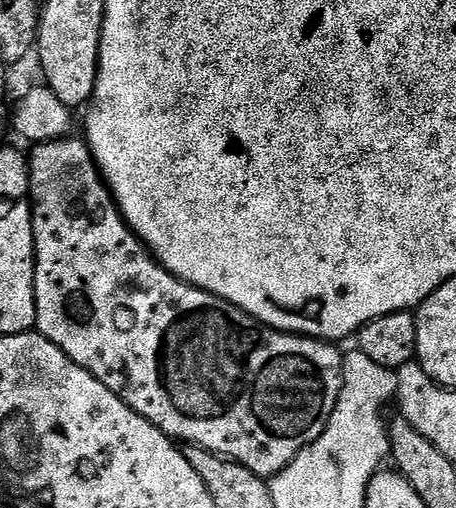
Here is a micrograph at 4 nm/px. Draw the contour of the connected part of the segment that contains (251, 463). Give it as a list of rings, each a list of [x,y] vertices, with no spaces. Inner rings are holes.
[[[68,136],[52,142],[40,142],[29,154],[31,172],[31,223],[35,237],[35,324],[34,329],[49,339],[73,364],[85,368],[109,392],[113,392],[122,402],[129,404],[133,412],[145,416],[162,434],[183,444],[199,446],[202,450],[210,450],[232,462],[239,462],[249,472],[270,480],[290,464],[292,460],[329,424],[329,416],[333,416],[333,408],[337,408],[337,400],[343,387],[344,351],[338,345],[325,342],[321,338],[304,338],[301,334],[286,334],[284,330],[275,330],[264,322],[249,317],[244,310],[205,292],[201,288],[183,282],[173,276],[165,267],[155,261],[155,255],[143,245],[143,241],[131,231],[123,221],[115,197],[103,181],[103,175],[91,155],[91,147],[82,137]]]

